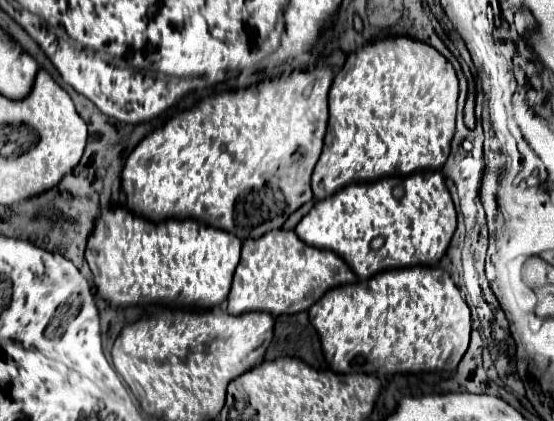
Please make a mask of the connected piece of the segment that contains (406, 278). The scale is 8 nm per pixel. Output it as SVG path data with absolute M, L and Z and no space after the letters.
M425 265L389 269L373 275L371 279L333 287L309 309L309 319L321 337L331 369L337 373L453 371L463 359L471 335L471 313L451 275L441 267Z

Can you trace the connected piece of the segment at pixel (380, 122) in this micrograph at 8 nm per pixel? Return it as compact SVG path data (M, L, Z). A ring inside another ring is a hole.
M387 37L365 43L347 55L329 91L329 127L323 153L315 165L311 187L317 201L333 195L349 183L401 177L415 171L437 171L449 155L455 133L459 81L453 65L431 45L411 37Z

